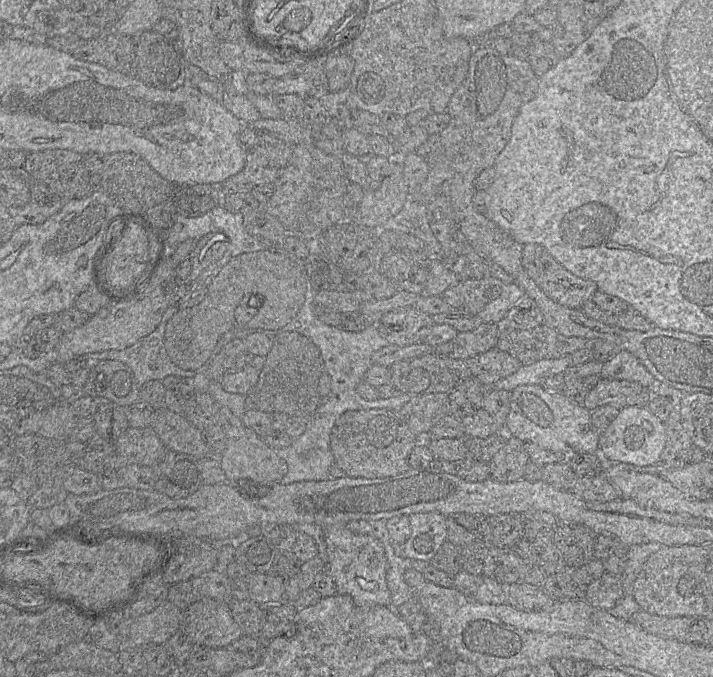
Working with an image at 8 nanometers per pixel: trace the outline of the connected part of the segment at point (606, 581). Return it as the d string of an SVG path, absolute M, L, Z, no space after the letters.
M604 573L587 586L585 601L603 610L612 609L623 595L620 576Z

